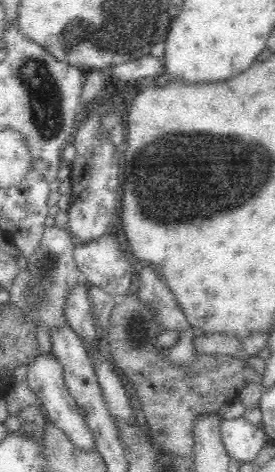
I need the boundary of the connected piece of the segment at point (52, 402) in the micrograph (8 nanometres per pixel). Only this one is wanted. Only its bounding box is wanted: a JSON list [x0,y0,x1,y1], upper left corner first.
[26,351,95,449]

